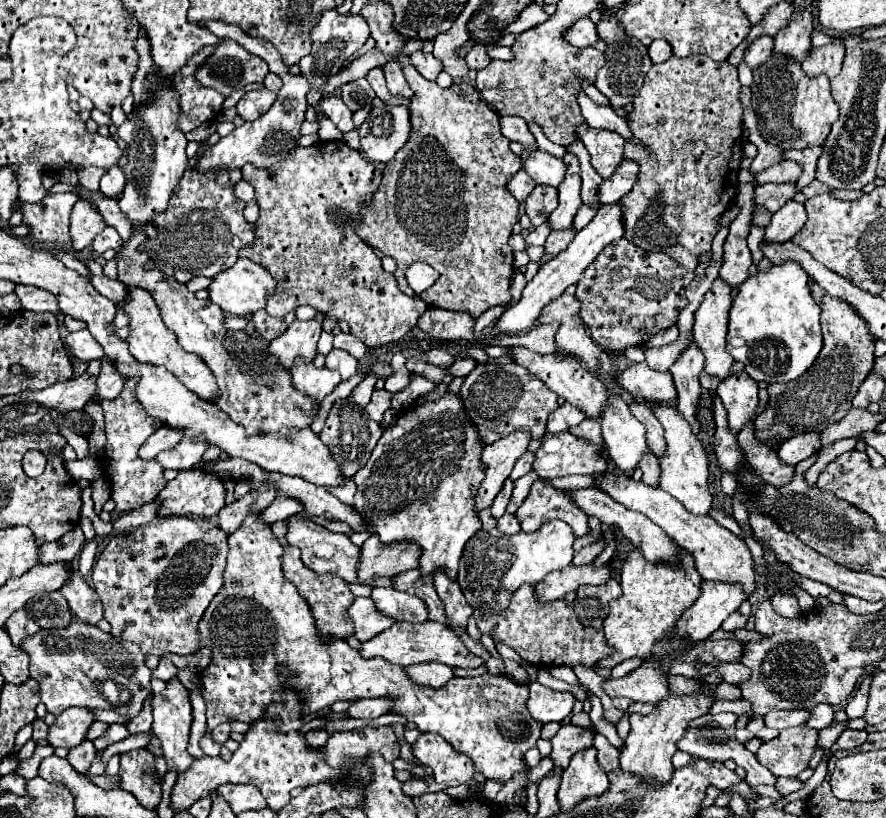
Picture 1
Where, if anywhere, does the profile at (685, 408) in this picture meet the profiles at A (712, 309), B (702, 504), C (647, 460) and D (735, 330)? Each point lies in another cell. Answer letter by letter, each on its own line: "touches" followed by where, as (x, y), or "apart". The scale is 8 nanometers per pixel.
A: touches (700, 350)
B: touches (685, 419)
C: apart
D: apart

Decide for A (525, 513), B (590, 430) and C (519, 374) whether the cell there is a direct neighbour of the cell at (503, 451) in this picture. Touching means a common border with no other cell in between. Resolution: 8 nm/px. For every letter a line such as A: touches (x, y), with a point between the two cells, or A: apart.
A: apart
B: apart
C: touches (510, 433)

